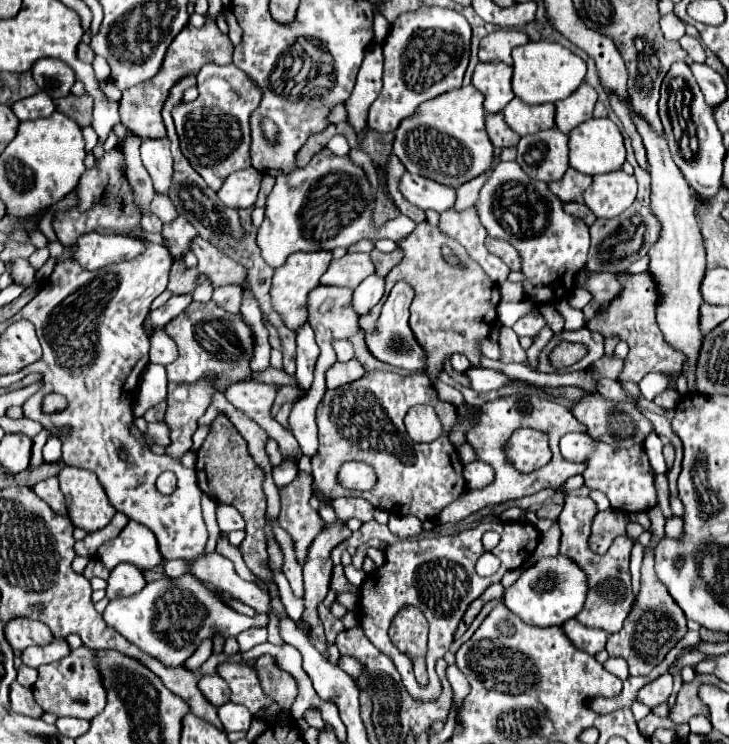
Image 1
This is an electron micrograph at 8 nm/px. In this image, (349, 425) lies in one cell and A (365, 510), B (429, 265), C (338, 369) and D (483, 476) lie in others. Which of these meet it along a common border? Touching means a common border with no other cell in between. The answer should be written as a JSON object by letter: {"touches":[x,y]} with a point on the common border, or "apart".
{"A":{"touches":[356,496]},"B":{"touches":[428,377]},"C":{"touches":[346,383]},"D":{"touches":[463,477]}}

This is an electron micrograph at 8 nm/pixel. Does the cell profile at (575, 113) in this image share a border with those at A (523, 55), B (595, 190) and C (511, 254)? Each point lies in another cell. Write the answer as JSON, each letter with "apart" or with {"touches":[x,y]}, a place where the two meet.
{"A":{"touches":[570,94]},"B":"apart","C":"apart"}

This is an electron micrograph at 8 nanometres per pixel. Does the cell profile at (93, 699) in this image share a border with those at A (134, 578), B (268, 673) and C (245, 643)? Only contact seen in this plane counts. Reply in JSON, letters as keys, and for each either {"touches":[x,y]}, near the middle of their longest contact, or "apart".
{"A":"apart","B":"apart","C":"apart"}

